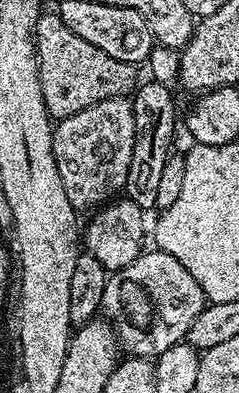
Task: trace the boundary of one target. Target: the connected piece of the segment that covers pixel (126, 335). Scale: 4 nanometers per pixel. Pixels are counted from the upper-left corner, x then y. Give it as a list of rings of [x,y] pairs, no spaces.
[[[155,247],[150,251],[140,253],[133,263],[114,270],[105,283],[102,312],[113,322],[115,335],[119,344],[130,356],[154,359],[161,355],[161,351],[169,351],[169,347],[180,344],[186,338],[189,327],[201,315],[209,302],[201,291],[201,283],[189,275],[189,271],[173,255]]]

